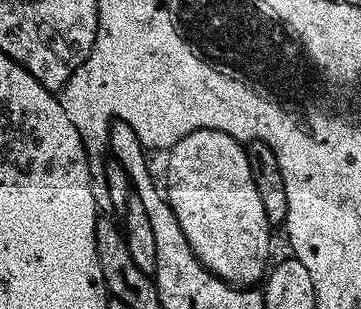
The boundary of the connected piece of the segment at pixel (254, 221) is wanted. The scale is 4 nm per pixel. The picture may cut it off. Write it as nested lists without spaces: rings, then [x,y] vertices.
[[[199,129],[171,147],[167,157],[165,193],[194,254],[211,274],[217,275],[224,282],[240,288],[258,285],[269,268],[267,262],[273,232],[268,217],[265,216],[257,186],[253,184],[244,145],[228,133],[217,132],[216,129]]]

